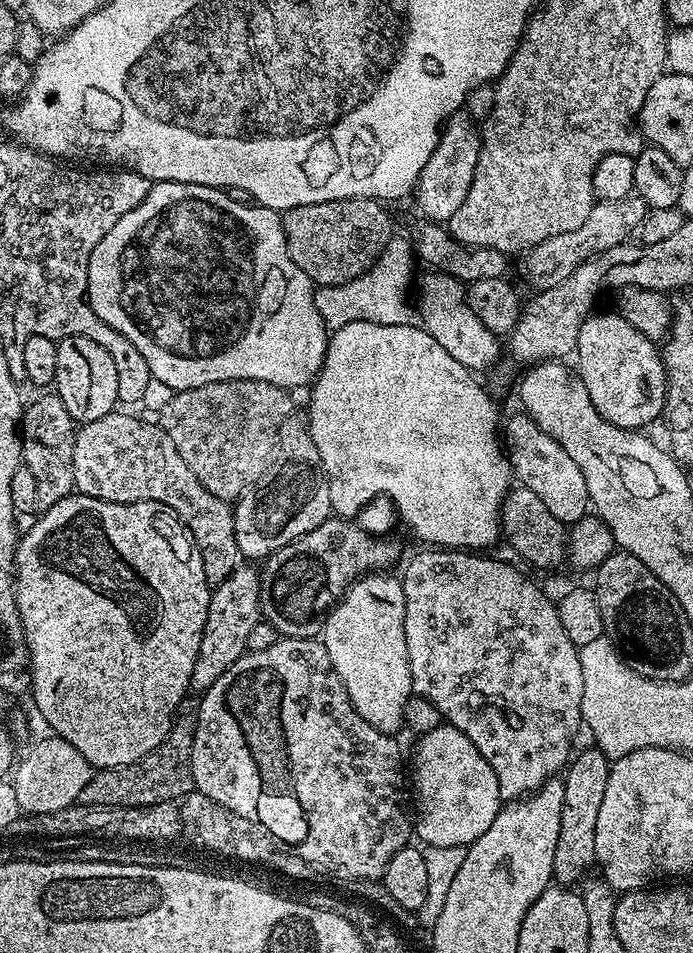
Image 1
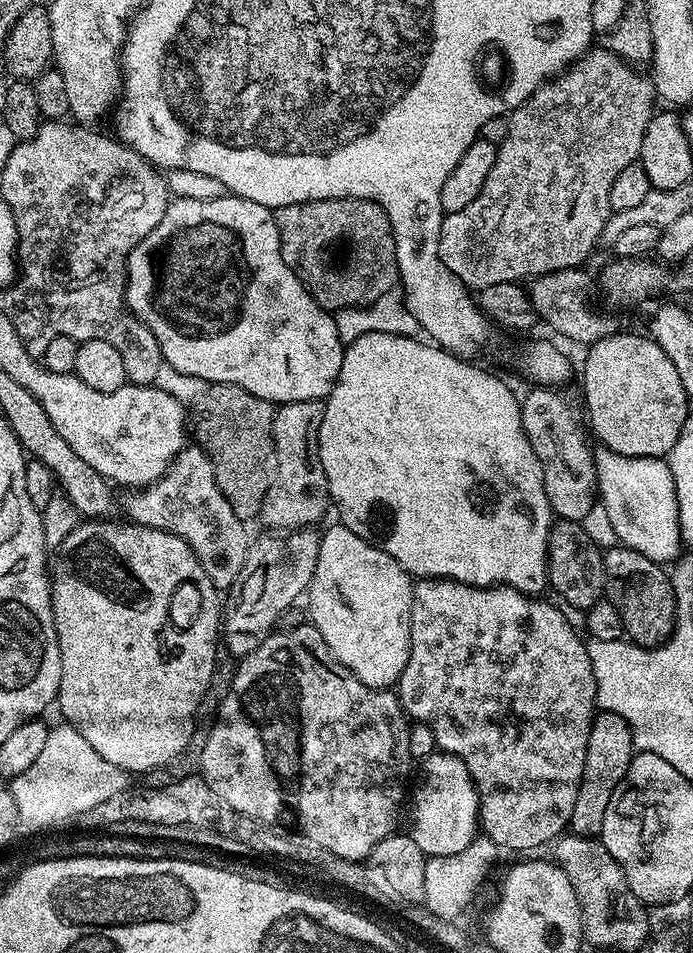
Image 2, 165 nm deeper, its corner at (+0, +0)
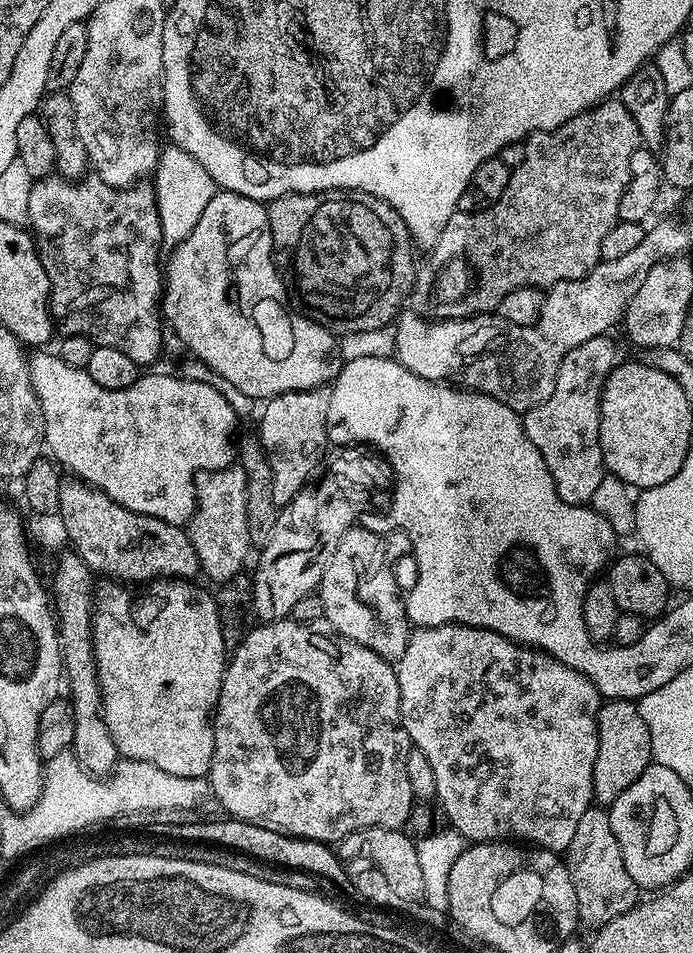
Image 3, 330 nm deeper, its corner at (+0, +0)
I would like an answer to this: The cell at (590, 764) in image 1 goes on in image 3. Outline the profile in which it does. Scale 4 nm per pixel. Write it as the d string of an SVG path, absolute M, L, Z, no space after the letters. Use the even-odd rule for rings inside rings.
M612 698L601 703L596 716L598 726L598 758L594 758L592 794L595 803L611 806L643 772L653 763L650 730L642 718L639 707L628 698Z

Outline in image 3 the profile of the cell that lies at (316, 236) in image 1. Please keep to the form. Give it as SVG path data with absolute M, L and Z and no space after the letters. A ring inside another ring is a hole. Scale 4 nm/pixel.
M333 190L330 192L287 192L276 200L269 200L266 204L268 221L270 222L270 234L272 235L272 254L276 267L286 285L288 299L291 307L305 316L307 320L313 320L315 324L321 324L333 334L357 332L358 330L378 330L389 327L395 321L398 313L405 307L406 301L412 295L412 283L416 280L417 265L412 264L412 252L414 245L412 234L402 222L400 215L394 211L384 200L372 196L369 192L359 190Z

